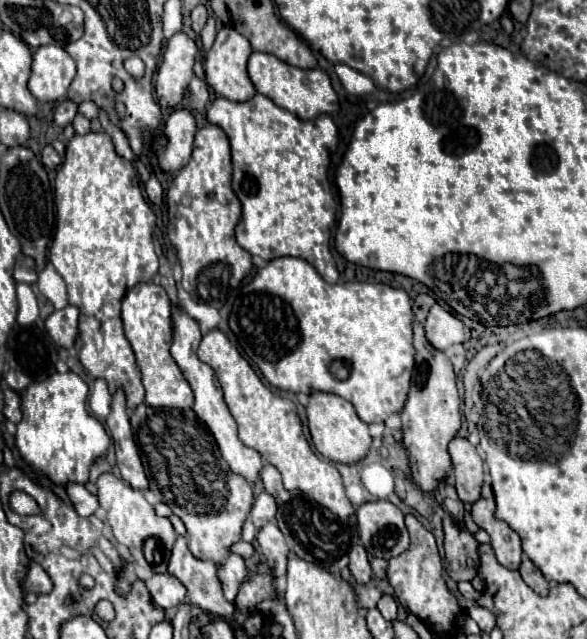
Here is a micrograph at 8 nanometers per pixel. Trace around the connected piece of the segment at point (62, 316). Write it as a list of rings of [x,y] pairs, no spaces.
[[[67,305],[65,309],[61,311],[55,311],[47,317],[45,321],[45,327],[47,327],[47,333],[51,335],[51,339],[63,347],[63,349],[69,349],[75,345],[75,339],[79,335],[79,329],[77,329],[77,317],[79,317],[79,309],[77,307],[71,307]]]

